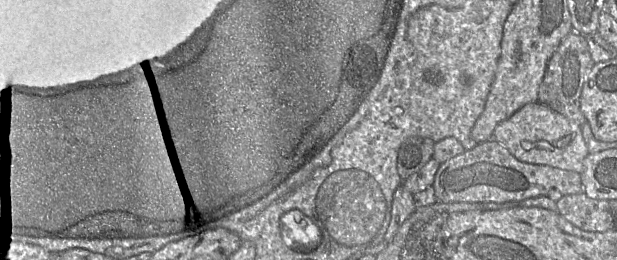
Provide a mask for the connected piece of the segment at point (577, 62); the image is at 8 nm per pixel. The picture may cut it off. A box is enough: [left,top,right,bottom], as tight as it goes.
[538,31,594,126]

